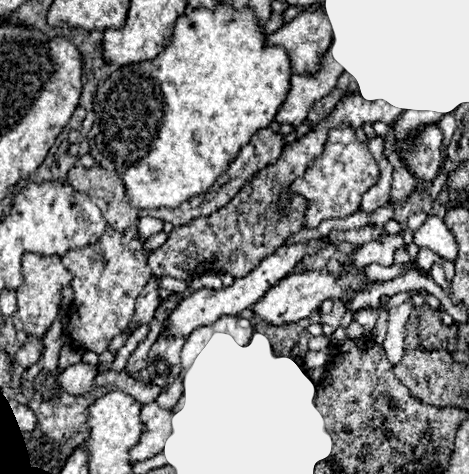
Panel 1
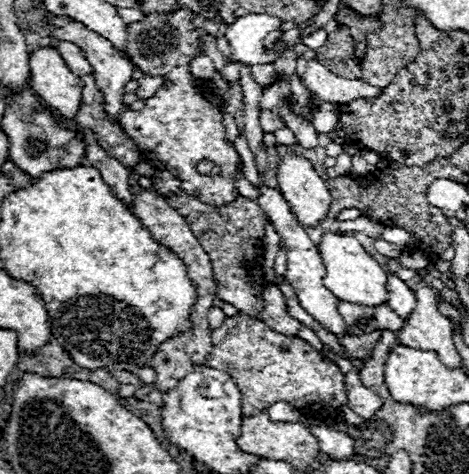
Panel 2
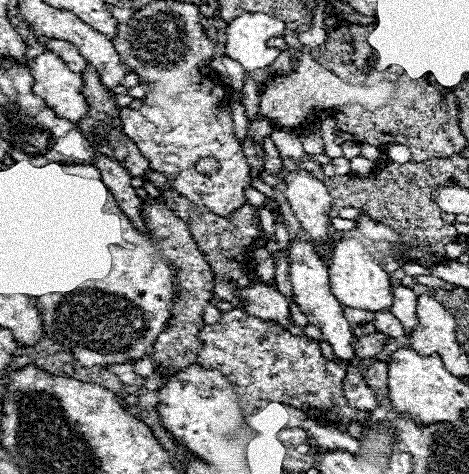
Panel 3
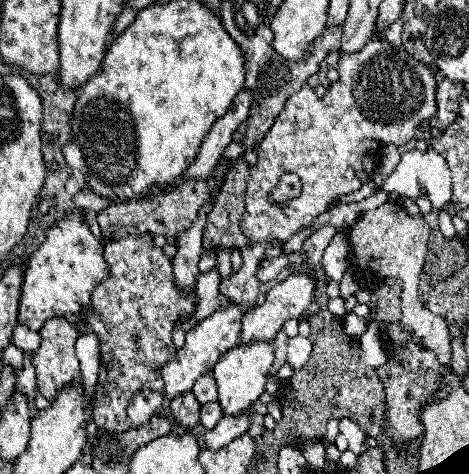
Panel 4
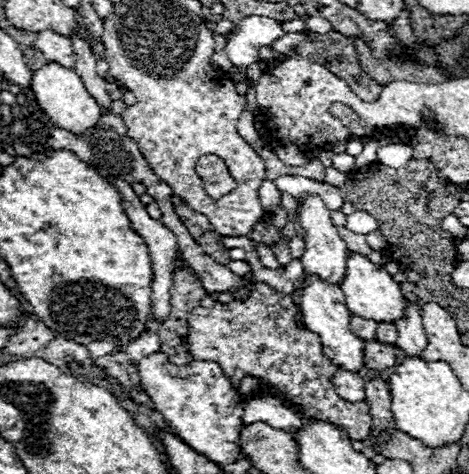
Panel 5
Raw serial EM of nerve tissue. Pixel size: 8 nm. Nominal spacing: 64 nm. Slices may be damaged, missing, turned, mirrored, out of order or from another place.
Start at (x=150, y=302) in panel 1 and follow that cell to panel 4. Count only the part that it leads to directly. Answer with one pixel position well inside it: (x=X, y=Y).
(x=185, y=273)

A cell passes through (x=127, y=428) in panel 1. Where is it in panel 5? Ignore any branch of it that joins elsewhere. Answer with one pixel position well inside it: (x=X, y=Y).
(x=428, y=401)

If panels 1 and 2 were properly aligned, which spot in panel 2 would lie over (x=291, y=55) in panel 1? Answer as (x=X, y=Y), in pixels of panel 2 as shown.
(x=57, y=169)

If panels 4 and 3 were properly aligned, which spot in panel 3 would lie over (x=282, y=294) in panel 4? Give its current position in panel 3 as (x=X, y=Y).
(x=305, y=216)

